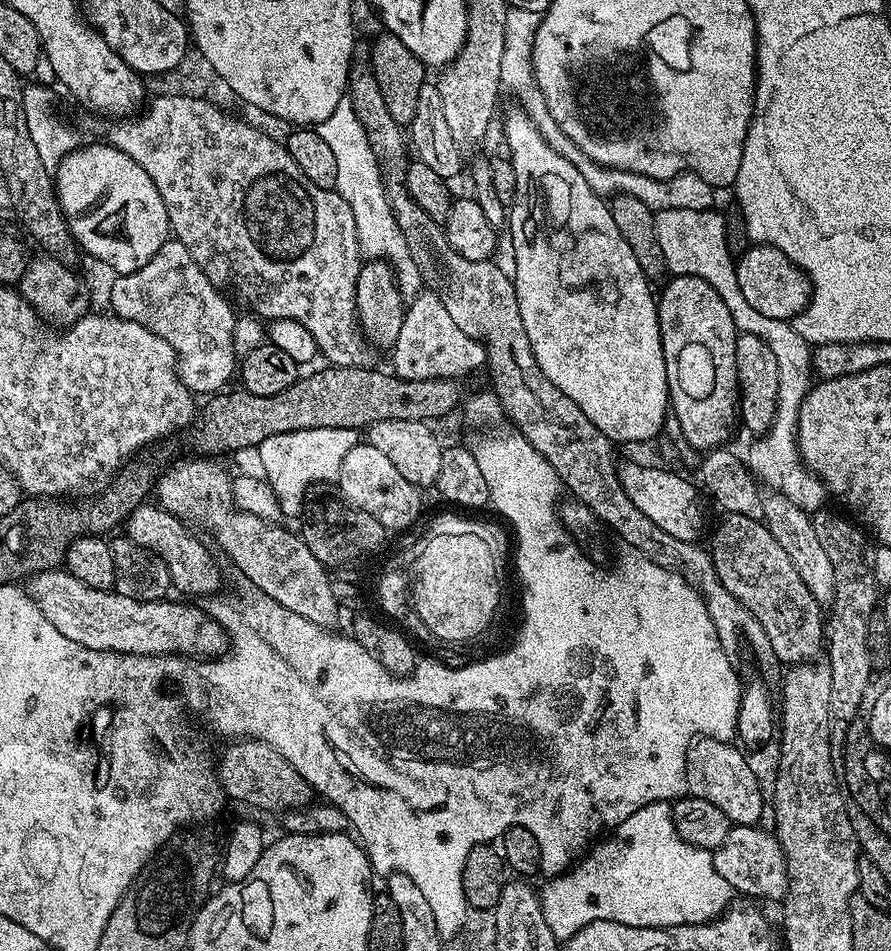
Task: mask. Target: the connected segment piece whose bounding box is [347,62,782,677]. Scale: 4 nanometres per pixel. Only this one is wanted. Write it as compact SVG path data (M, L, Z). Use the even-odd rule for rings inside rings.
M353 63L352 70L348 74L347 95L350 97L354 110L370 138L370 146L374 150L377 160L380 161L380 173L384 179L384 189L388 192L388 201L394 210L398 230L402 230L402 234L406 238L406 246L410 246L410 258L414 258L414 266L418 266L425 285L436 293L436 297L440 299L442 306L446 306L450 318L454 318L454 326L458 326L458 330L462 330L462 334L470 334L470 338L480 341L487 350L486 368L487 371L492 371L492 380L496 383L494 391L500 400L503 415L509 416L517 424L515 427L518 429L519 435L526 437L530 446L534 446L534 450L538 450L538 454L542 454L542 458L546 458L546 462L550 462L550 466L554 466L554 470L560 475L561 485L567 491L569 488L572 491L571 495L581 504L586 505L607 531L609 528L610 531L617 532L628 543L625 545L631 551L641 552L642 555L650 557L658 566L678 573L687 584L699 590L700 597L706 602L710 622L714 622L714 630L718 630L722 650L732 661L739 661L740 647L743 646L745 640L749 650L752 651L753 658L756 659L757 666L765 672L763 675L765 677L776 675L779 677L782 672L782 665L780 659L774 654L774 646L770 646L770 638L766 638L766 630L762 630L762 622L758 622L758 618L754 618L754 614L750 614L750 610L746 610L746 606L742 606L742 602L738 602L738 598L734 598L734 594L730 594L730 590L726 590L726 586L722 586L722 582L714 570L714 562L709 549L699 543L682 542L678 538L674 538L674 534L666 534L666 530L662 530L662 526L654 526L654 522L650 522L650 518L646 518L646 514L642 514L642 510L638 510L638 506L634 506L634 502L630 502L630 498L620 481L618 459L616 460L615 454L612 453L613 441L608 440L606 434L602 434L602 430L598 430L598 426L594 426L594 422L590 422L590 418L586 418L586 414L582 414L582 410L578 410L578 406L574 406L574 402L570 402L570 398L566 398L566 394L562 394L562 390L558 390L558 386L554 386L554 382L550 382L550 378L546 378L546 374L542 374L542 366L538 366L538 358L534 358L530 338L526 338L526 326L522 326L522 314L518 310L518 298L516 297L516 285L513 277L502 274L491 259L471 260L470 258L462 258L462 254L453 252L452 247L448 245L448 236L444 233L441 221L431 220L422 210L422 206L418 206L414 202L414 198L410 198L408 187L404 185L410 163L410 148L406 143L405 133L404 136L400 133L403 132L401 125L396 124L394 118L390 118L390 110L386 108L386 98L382 98L382 90L378 86L376 76L372 73L371 63Z

